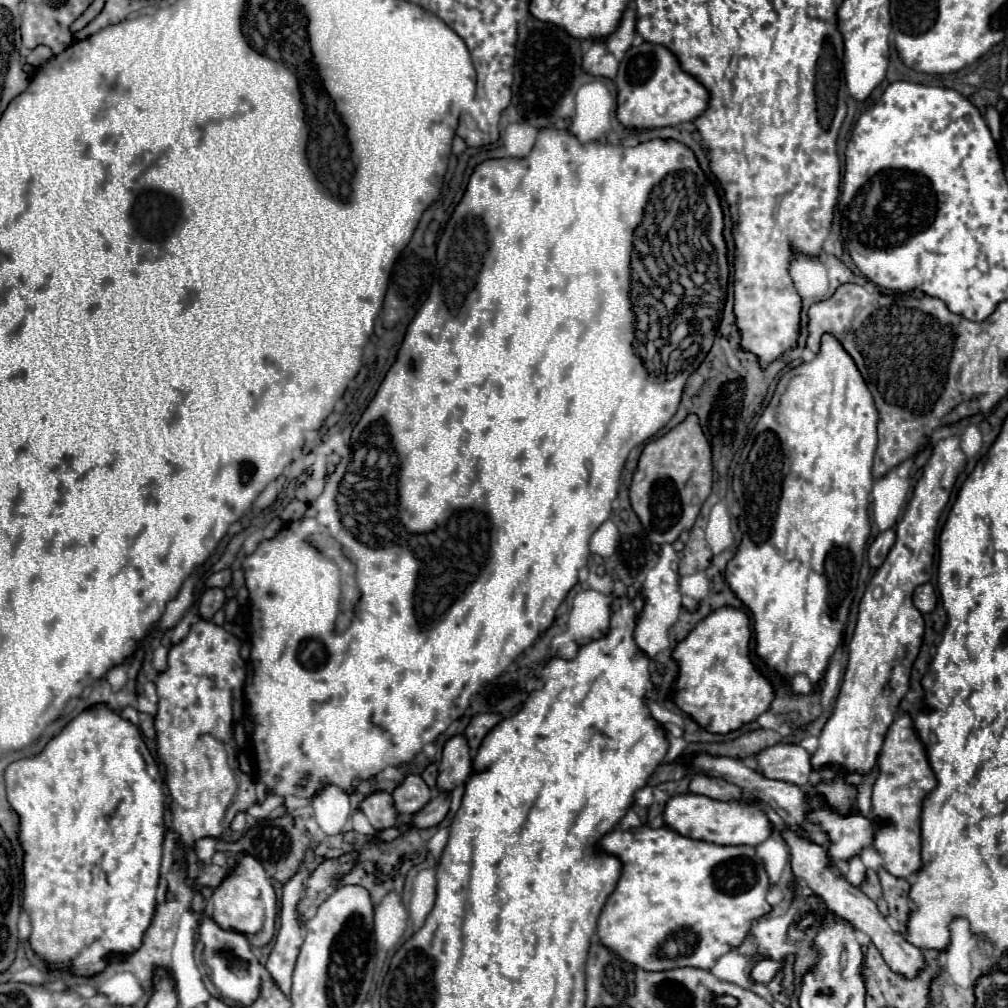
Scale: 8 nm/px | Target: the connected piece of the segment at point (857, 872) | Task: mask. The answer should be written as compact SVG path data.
M860 855L854 856L849 861L849 870L845 875L845 878L854 887L860 887L863 879L865 879L866 868L862 863Z

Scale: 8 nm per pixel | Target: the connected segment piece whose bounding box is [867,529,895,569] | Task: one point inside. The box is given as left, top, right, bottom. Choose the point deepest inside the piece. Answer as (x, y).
(880, 548)

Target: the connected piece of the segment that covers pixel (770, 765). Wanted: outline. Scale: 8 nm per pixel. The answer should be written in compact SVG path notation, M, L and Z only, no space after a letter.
M773 745L753 755L753 759L757 763L755 771L767 779L785 781L799 787L833 779L831 767L813 771L809 765L809 753L799 745Z

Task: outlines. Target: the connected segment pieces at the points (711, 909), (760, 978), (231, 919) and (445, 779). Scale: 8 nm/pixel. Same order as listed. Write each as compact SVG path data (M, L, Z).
M647 825L629 831L613 829L599 839L599 845L603 853L615 855L623 863L621 879L599 917L599 943L643 971L667 971L679 967L711 969L721 955L745 939L753 919L771 911L765 901L769 877L753 857L753 847L723 847L683 837L669 827L649 829Z
M763 959L763 961L759 961L755 967L753 967L753 973L751 973L751 977L757 981L757 983L761 983L761 985L767 985L773 977L775 977L775 973L781 969L781 961L773 961L773 959Z
M241 855L237 861L237 873L223 881L213 893L213 913L211 919L225 931L237 931L247 935L251 947L265 947L271 943L275 935L275 919L277 919L277 897L267 877L265 869L259 861L253 861L249 855Z
M455 735L443 747L443 759L439 763L437 787L441 791L453 791L457 785L467 783L473 775L473 761L469 755L469 743L465 735Z

